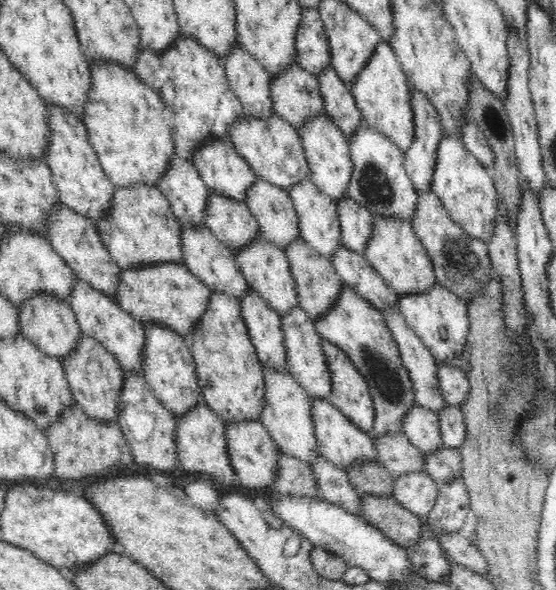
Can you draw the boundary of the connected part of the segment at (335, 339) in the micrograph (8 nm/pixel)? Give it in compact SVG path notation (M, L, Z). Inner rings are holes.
M344 285L339 292L339 298L331 306L331 310L323 316L317 316L314 323L315 329L319 331L324 342L339 347L367 381L375 405L375 422L371 433L383 436L383 434L401 432L405 414L417 402L409 371L403 365L399 356L399 347L391 335L387 321L383 319L383 313L371 306L350 286Z

